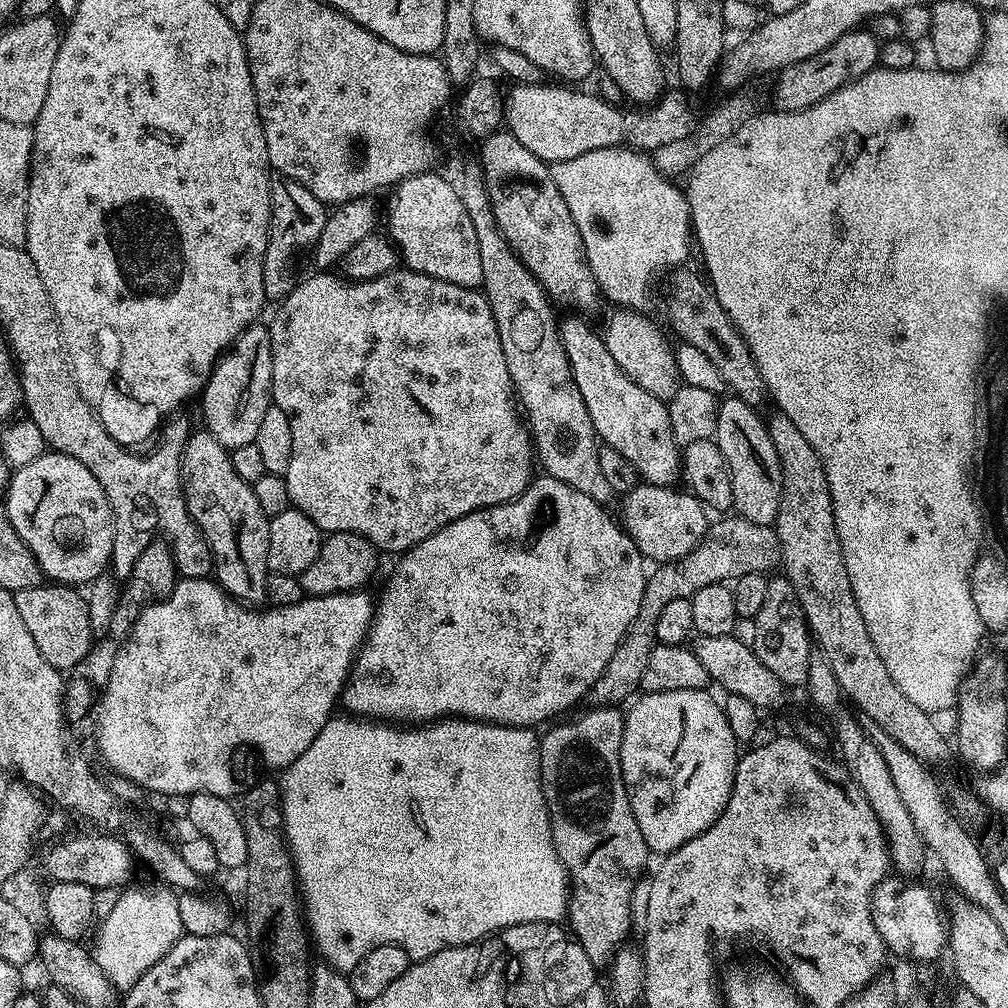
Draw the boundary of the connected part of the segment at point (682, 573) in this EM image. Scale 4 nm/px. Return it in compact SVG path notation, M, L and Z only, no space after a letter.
M728 514L711 525L708 535L690 554L677 560L670 560L659 565L656 573L649 575L644 582L642 606L630 626L630 630L622 638L618 650L614 650L614 658L606 666L606 670L592 687L590 700L596 706L620 706L623 700L633 691L639 689L642 673L646 670L646 661L650 659L656 638L658 614L662 614L662 606L675 600L691 600L702 586L735 582L742 574L755 572L771 573L781 567L779 538L775 527L766 524L755 524L745 520L739 514Z

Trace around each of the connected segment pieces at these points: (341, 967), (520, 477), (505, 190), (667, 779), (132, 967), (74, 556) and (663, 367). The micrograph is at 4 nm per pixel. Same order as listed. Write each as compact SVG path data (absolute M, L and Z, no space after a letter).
M336 714L329 718L326 726L322 726L318 738L314 738L314 742L310 742L308 749L293 764L289 764L287 768L283 769L282 776L284 776L284 780L281 779L279 781L280 811L284 817L282 831L286 837L286 847L291 855L294 874L298 879L298 884L302 891L303 905L305 902L308 906L308 912L306 908L306 922L310 927L311 937L314 939L315 947L317 944L319 950L324 954L323 959L327 963L331 964L339 972L351 974L360 965L364 956L370 954L370 950L374 950L378 946L386 946L387 944L398 946L402 950L406 950L409 961L415 962L430 958L447 948L457 948L463 944L475 944L487 937L496 935L503 928L518 926L519 924L529 924L530 922L554 924L563 921L563 916L565 919L566 913L570 908L570 881L568 879L568 872L564 868L564 863L558 858L558 854L554 850L548 807L544 801L544 791L540 785L540 749L538 747L538 736L532 728L514 728L507 724L493 724L471 718L444 718L439 722L424 722L419 726L398 726L402 728L391 728L393 725L388 722L377 722L372 718L361 718L356 714L343 715L339 716L339 714Z
M320 270L315 273L317 276L308 276L305 280L301 279L293 288L289 296L279 301L276 317L273 318L272 324L267 325L270 334L270 342L272 343L272 402L275 407L280 408L286 414L286 418L290 418L290 438L292 439L292 453L290 454L290 466L288 473L283 477L288 483L288 498L291 507L297 508L299 512L304 512L306 518L310 518L320 528L321 533L331 534L334 532L353 532L359 536L366 537L371 544L381 553L396 552L395 554L403 554L409 548L415 546L418 542L422 542L426 538L430 538L430 534L434 534L438 530L442 530L442 526L446 526L450 522L454 522L458 518L462 518L471 512L477 512L480 508L493 508L496 504L504 504L508 500L515 500L528 489L530 481L533 479L534 471L534 450L530 441L527 429L520 426L522 424L521 415L516 414L518 411L517 401L514 399L514 387L512 384L510 371L507 369L506 357L503 354L502 342L499 341L498 326L495 325L494 314L488 305L487 298L483 291L474 288L463 288L462 286L454 286L445 280L438 278L430 278L421 272L411 270L397 270L390 274L382 274L382 278L374 278L373 280L358 280L355 282L346 281L334 275L331 271Z
M497 130L483 137L478 163L484 171L485 188L489 192L493 206L494 218L506 242L511 245L525 267L532 272L545 289L553 288L564 296L569 296L580 308L592 308L602 293L594 274L590 270L590 262L586 258L586 250L582 246L582 234L578 234L578 226L574 226L574 218L570 218L570 206L566 206L566 198L558 190L552 177L551 167L539 160L514 134L507 130Z
M711 691L645 692L624 717L620 769L649 853L678 850L709 828L732 792L738 741Z
M159 882L151 883L125 887L125 892L117 895L110 914L99 923L94 955L113 989L132 988L134 982L138 982L138 978L142 978L142 974L146 974L146 970L150 970L150 966L154 966L154 962L164 957L185 935L182 917L178 914L177 889Z
M45 451L26 466L11 473L6 489L8 517L24 545L32 552L37 567L49 581L69 586L81 586L99 578L109 567L112 547L116 537L116 521L112 519L112 507L94 474L61 452Z
M626 308L616 310L609 320L603 338L606 348L614 357L614 362L630 379L641 386L648 393L665 402L671 400L680 387L679 368L676 357L668 348L657 330L648 322L647 318Z

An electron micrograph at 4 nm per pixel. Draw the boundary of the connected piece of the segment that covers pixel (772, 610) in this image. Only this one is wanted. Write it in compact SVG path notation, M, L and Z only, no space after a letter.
M784 574L776 575L768 581L766 602L762 602L762 610L758 610L755 620L751 621L750 643L762 666L766 666L770 674L774 674L784 685L792 689L799 684L801 687L808 683L810 662L814 659L814 641L794 586Z

